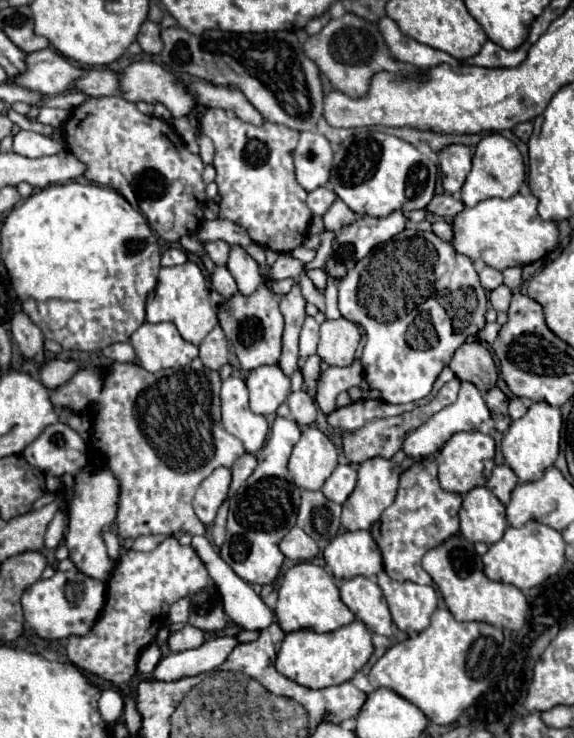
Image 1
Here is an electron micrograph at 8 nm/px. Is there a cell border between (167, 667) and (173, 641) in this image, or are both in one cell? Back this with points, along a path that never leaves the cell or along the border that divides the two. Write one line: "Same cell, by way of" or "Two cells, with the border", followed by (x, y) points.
Two cells, with the border (171, 653), (185, 652), (186, 650), (193, 650), (194, 648), (199, 648), (205, 642), (205, 639), (207, 637)

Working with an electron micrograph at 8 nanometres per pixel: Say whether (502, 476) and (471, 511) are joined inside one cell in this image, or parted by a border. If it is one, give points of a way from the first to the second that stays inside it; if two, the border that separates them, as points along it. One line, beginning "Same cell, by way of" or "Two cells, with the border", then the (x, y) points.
Two cells, with the border (486, 487), (505, 505)

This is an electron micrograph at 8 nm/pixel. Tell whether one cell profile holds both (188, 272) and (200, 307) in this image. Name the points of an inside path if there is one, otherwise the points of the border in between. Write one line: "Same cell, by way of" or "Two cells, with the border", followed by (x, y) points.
Same cell, by way of (199, 289)

